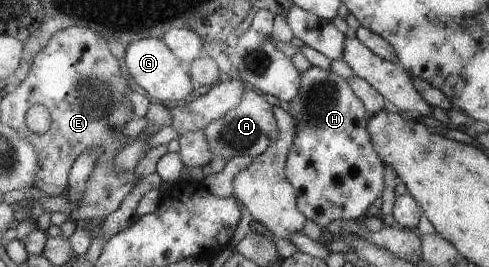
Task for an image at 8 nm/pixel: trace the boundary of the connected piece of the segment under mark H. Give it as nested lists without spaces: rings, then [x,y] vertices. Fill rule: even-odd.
[[[310,65],[306,71],[300,73],[300,91],[294,99],[288,101],[288,105],[286,113],[294,119],[296,133],[286,154],[284,177],[296,193],[298,211],[306,219],[314,221],[320,227],[321,233],[330,241],[330,233],[326,233],[328,223],[332,220],[363,219],[368,207],[375,199],[380,198],[384,189],[382,161],[372,149],[372,143],[366,131],[368,113],[360,99],[352,93],[345,79],[338,77],[329,69],[314,65]]]

